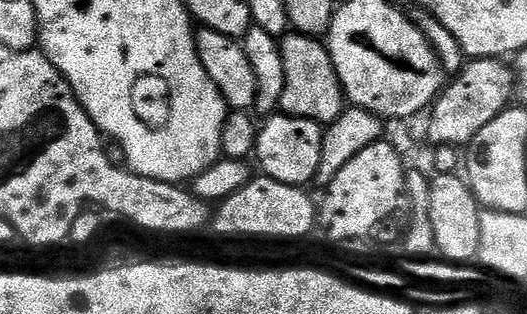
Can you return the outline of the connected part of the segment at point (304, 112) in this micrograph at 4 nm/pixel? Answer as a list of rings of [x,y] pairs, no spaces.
[[[291,30],[279,40],[279,49],[281,62],[285,62],[285,90],[281,90],[279,99],[282,115],[315,120],[320,126],[333,123],[344,110],[345,97],[326,43]]]

